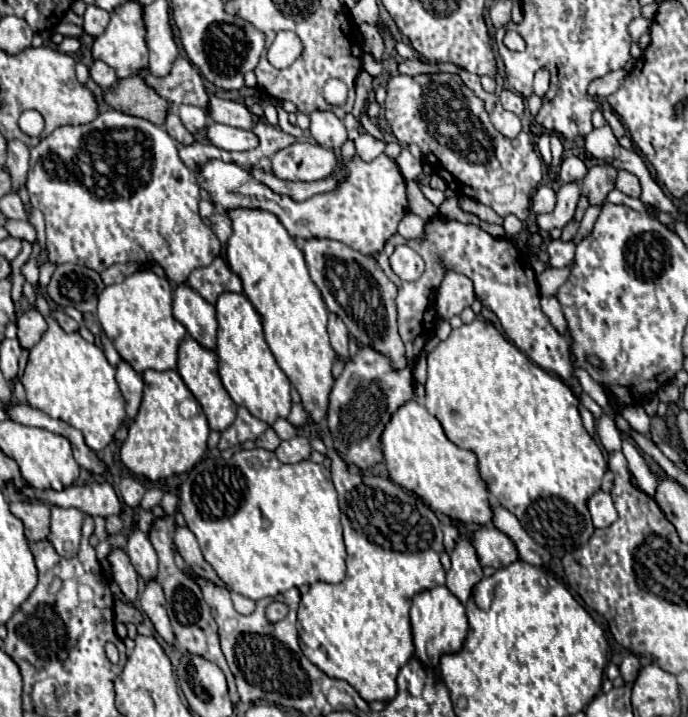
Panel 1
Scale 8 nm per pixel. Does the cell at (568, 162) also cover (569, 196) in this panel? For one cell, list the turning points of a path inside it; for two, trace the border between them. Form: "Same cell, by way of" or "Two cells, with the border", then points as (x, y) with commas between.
Two cells, with the border (562, 184), (580, 182)

